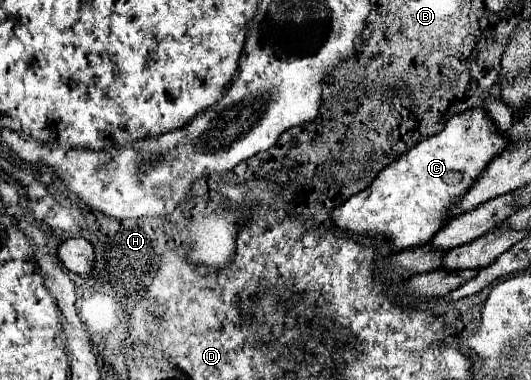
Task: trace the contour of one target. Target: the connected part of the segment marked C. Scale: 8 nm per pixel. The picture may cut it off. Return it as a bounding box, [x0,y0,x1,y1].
[332,107,508,251]

